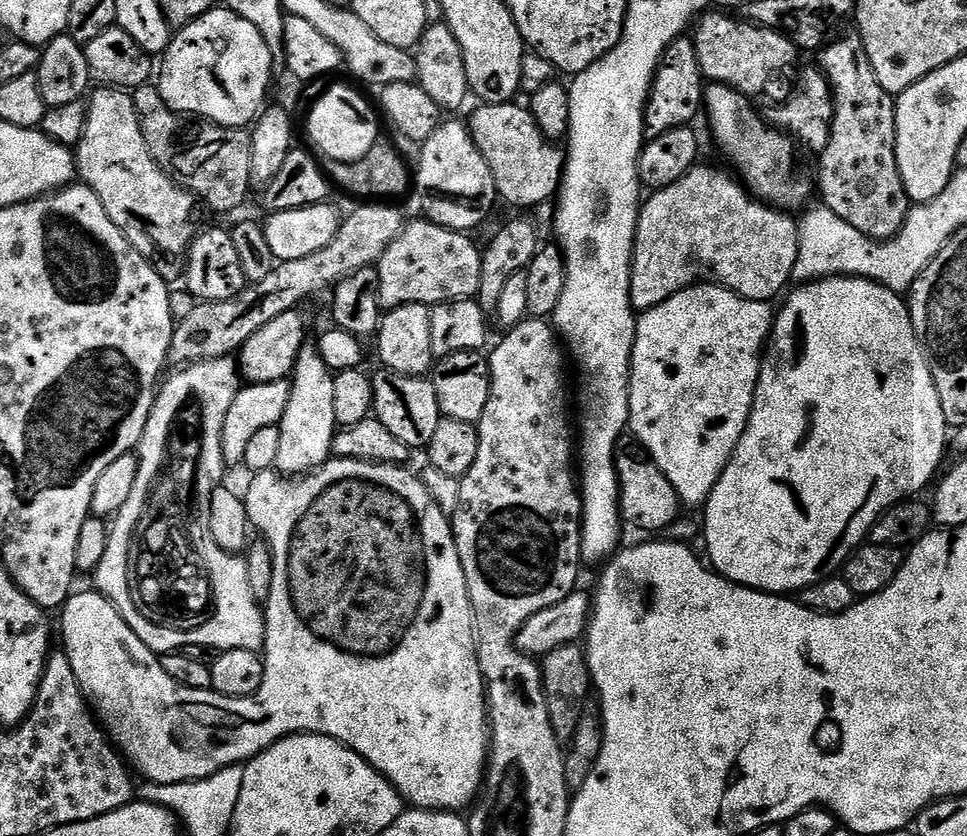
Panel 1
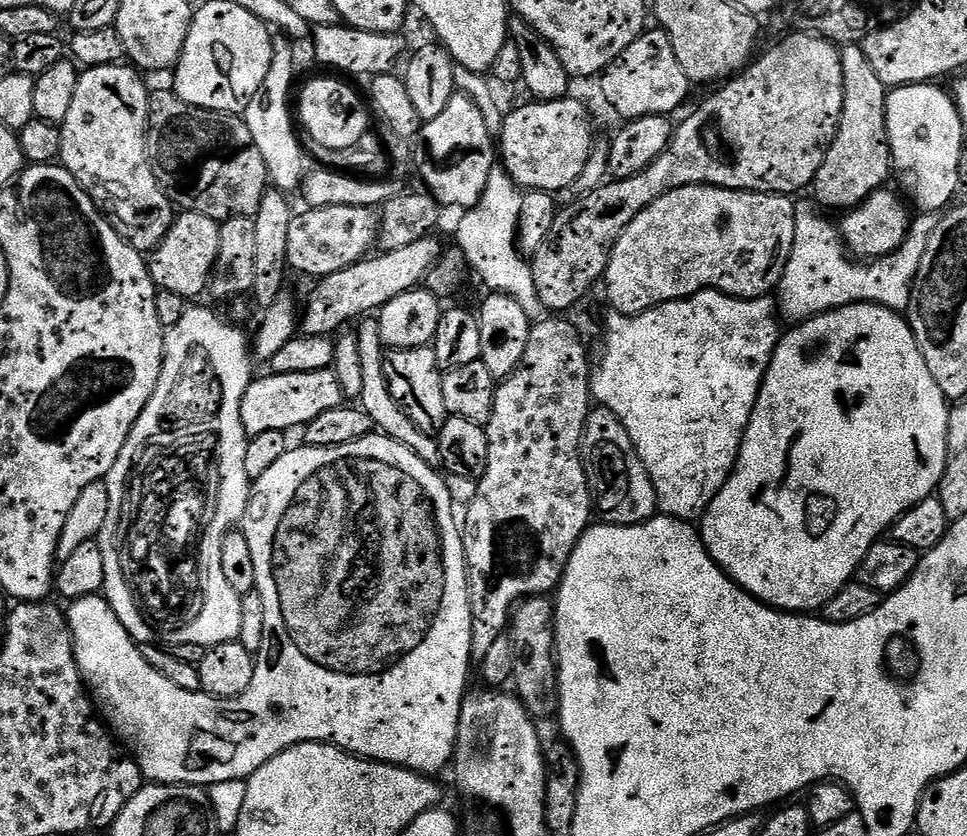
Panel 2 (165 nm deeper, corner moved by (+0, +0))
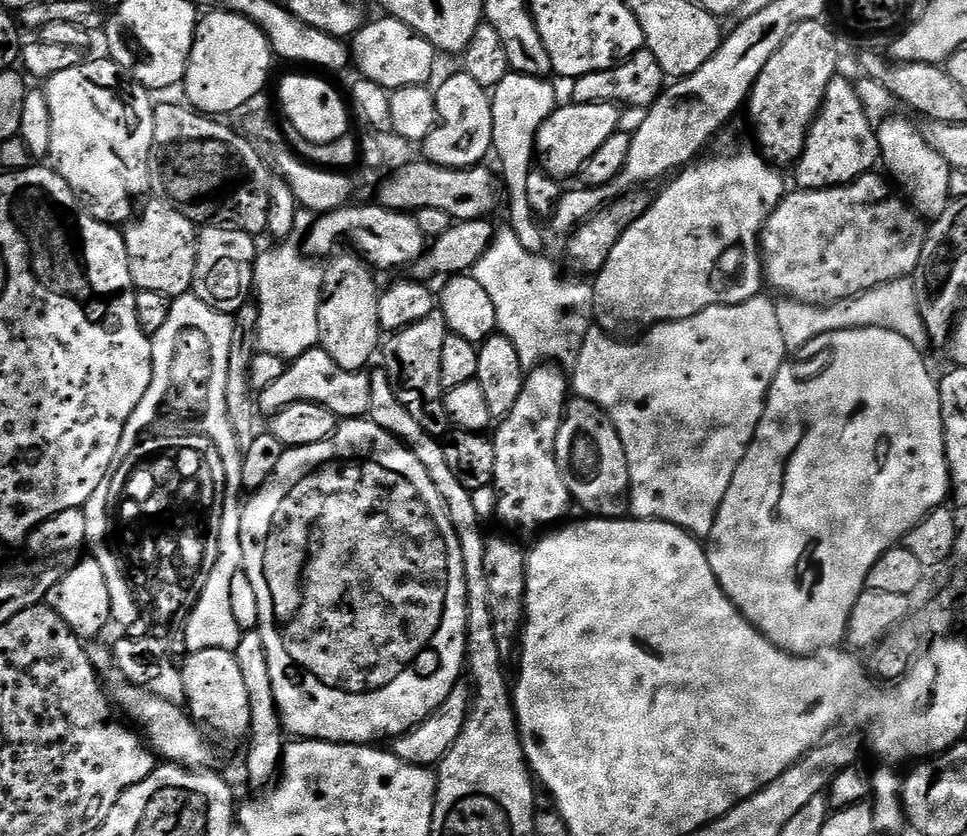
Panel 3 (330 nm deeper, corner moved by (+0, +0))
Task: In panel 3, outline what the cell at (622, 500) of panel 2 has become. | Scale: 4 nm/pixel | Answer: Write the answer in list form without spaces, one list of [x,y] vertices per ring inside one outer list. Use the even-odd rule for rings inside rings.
[[[573,399],[564,412],[564,421],[560,427],[560,442],[558,455],[566,469],[568,488],[572,492],[573,501],[585,508],[592,518],[620,518],[630,508],[630,470],[626,462],[626,450],[622,446],[622,438],[618,438],[618,430],[612,424],[612,419],[594,402]]]

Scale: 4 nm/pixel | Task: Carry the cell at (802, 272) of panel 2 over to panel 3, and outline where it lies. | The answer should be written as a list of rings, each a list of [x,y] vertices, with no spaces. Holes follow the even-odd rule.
[[[912,278],[891,280],[833,304],[809,304],[807,300],[780,298],[776,300],[776,309],[778,323],[782,329],[782,339],[790,350],[804,348],[811,340],[816,340],[819,336],[827,337],[838,330],[850,328],[894,330],[896,334],[902,334],[908,342],[921,350],[927,349],[930,344],[926,322],[922,320],[922,310],[918,306],[916,282]]]

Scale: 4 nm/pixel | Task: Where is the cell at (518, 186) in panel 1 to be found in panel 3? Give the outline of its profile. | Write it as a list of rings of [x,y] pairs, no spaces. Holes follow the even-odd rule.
[[[561,103],[542,122],[536,135],[536,155],[539,167],[555,176],[557,180],[567,181],[567,176],[575,177],[580,167],[614,134],[619,126],[621,109],[615,104],[573,104]]]

